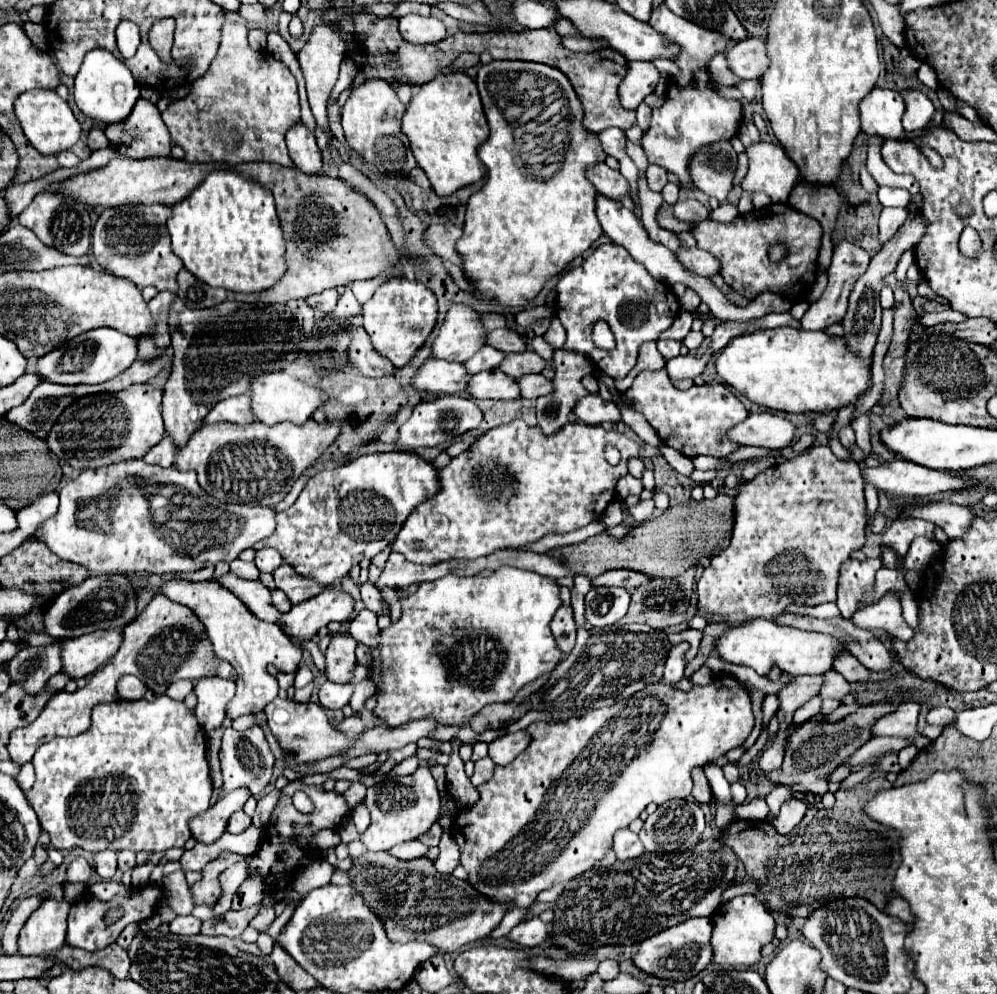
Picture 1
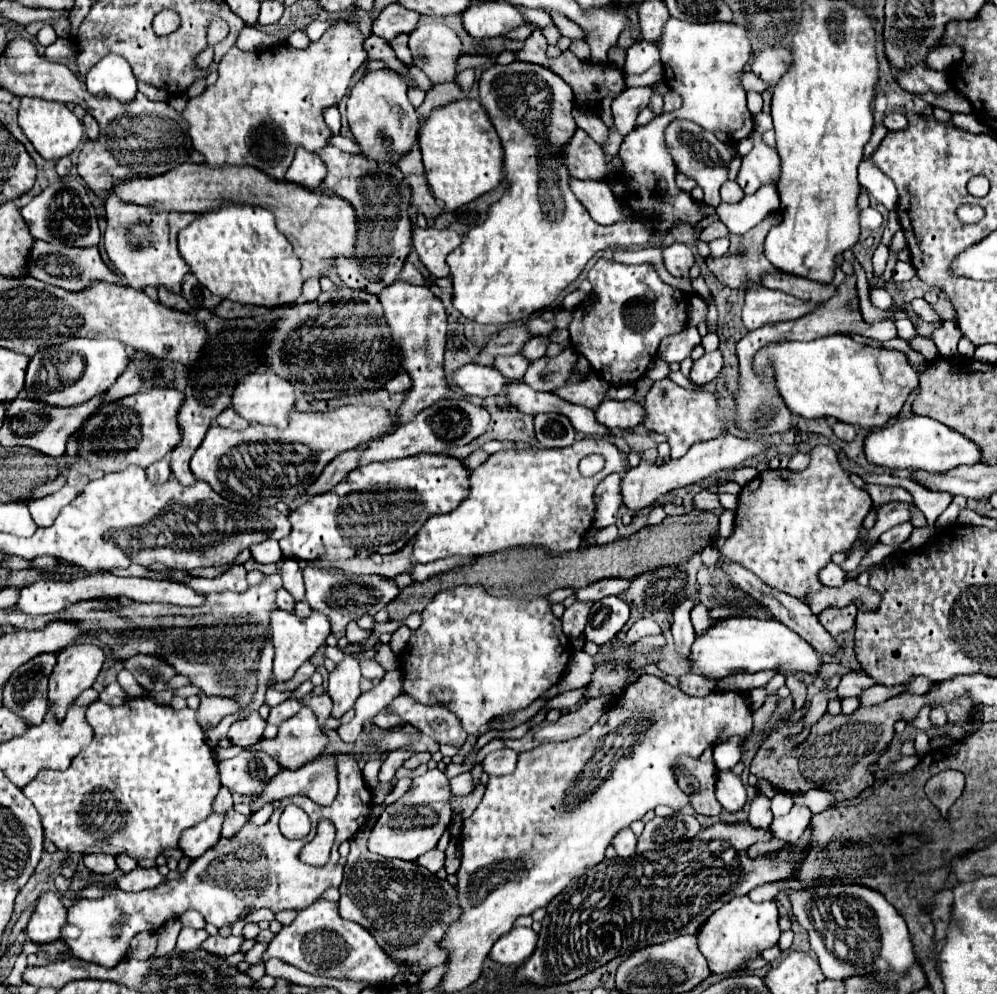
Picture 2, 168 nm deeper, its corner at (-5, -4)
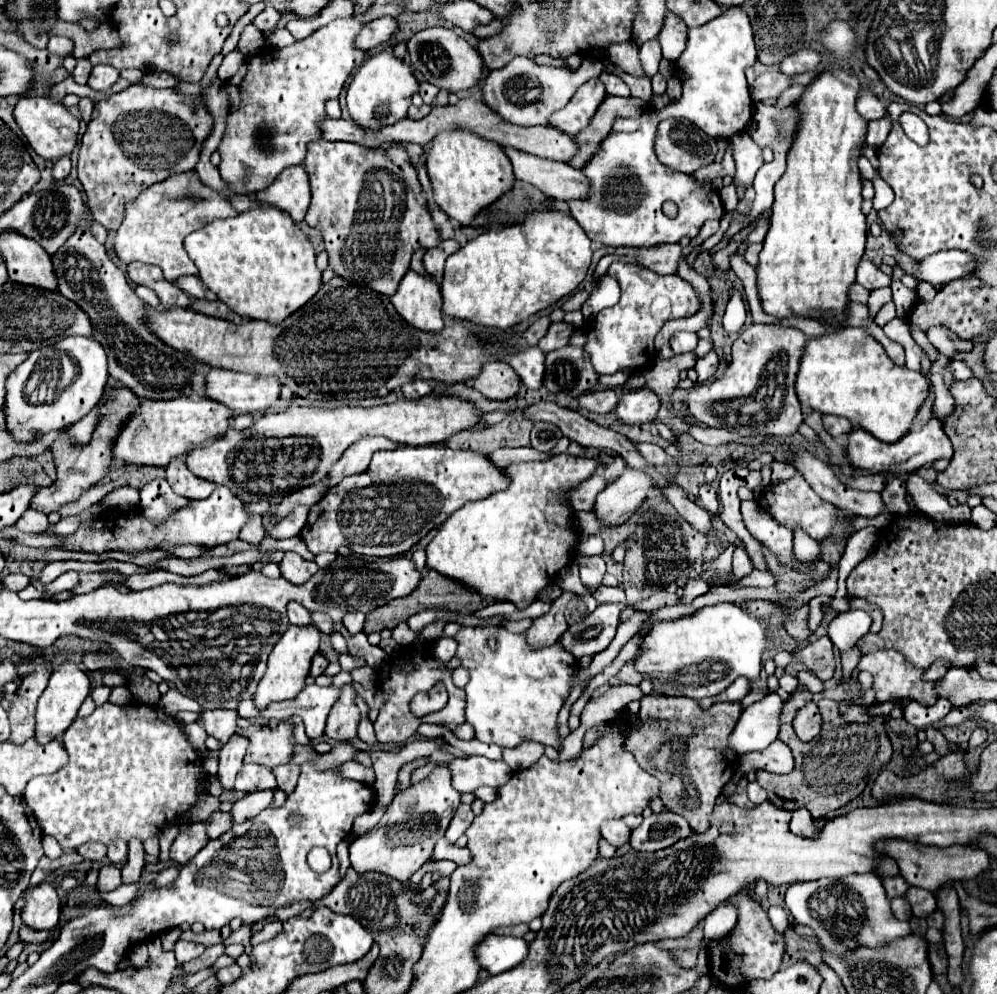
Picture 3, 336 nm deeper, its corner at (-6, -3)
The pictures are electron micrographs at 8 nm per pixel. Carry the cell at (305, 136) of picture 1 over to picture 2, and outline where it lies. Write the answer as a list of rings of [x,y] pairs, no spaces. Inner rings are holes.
[[[298,148],[284,180],[294,180],[294,184],[306,184],[308,188],[318,188],[324,174],[326,174],[324,162],[314,152]]]

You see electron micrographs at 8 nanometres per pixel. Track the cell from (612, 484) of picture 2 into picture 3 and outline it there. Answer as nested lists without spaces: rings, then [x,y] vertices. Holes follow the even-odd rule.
[[[595,473],[591,479],[587,479],[585,483],[581,483],[579,487],[575,487],[575,491],[571,493],[571,507],[575,507],[575,511],[593,511],[597,495],[605,487],[607,487],[605,477],[599,475],[599,473]]]

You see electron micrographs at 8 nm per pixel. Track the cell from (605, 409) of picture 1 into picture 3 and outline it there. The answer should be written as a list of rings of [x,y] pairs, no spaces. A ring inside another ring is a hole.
[[[641,389],[635,393],[621,395],[613,413],[617,415],[617,419],[621,419],[627,425],[643,425],[655,421],[659,405],[661,403],[653,391]]]

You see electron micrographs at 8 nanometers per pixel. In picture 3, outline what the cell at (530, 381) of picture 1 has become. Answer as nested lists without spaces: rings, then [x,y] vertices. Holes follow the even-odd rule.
[[[595,389],[577,397],[579,411],[593,411],[593,413],[609,413],[617,403],[617,393],[613,389]]]

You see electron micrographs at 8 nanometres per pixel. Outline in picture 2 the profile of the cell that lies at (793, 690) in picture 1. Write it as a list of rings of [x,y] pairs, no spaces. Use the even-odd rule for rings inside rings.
[[[854,670],[854,672],[848,672],[844,674],[840,686],[838,686],[838,696],[840,698],[846,698],[846,696],[862,696],[862,692],[870,686],[878,684],[874,678],[866,676],[864,670]]]

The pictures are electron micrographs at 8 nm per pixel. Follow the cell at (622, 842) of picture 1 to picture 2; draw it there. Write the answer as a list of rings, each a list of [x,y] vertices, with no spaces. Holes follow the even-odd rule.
[[[624,828],[622,832],[618,832],[612,840],[612,846],[616,848],[620,858],[630,858],[636,852],[636,836],[630,828]]]

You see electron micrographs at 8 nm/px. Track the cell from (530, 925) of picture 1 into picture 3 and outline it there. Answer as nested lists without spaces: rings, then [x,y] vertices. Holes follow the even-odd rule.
[[[487,935],[487,939],[479,943],[479,961],[491,975],[499,975],[511,967],[517,967],[525,961],[527,953],[529,943],[523,937]]]

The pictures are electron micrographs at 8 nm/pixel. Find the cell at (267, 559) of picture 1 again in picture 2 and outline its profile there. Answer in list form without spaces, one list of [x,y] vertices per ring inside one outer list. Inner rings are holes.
[[[264,540],[262,544],[252,544],[250,552],[256,558],[256,562],[260,562],[260,564],[274,564],[282,556],[282,550],[276,540]]]

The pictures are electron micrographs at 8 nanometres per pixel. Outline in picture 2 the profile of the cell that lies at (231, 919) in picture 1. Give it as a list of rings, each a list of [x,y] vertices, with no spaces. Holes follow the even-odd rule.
[[[210,936],[208,940],[202,942],[202,950],[206,952],[214,952],[216,956],[230,956],[234,952],[238,952],[240,944],[242,944],[242,936],[228,936],[228,938],[222,938],[222,936]]]

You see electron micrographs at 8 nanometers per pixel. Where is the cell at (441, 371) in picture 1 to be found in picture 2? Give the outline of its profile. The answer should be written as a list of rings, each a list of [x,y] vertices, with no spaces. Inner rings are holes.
[[[468,364],[454,372],[456,388],[468,396],[478,396],[478,398],[498,396],[506,382],[508,380],[504,376],[500,376],[500,372],[496,368],[488,368],[488,366],[480,366],[480,364]]]

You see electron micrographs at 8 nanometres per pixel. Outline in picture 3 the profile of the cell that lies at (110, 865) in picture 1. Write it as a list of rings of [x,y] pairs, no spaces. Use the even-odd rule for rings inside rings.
[[[85,843],[83,847],[77,849],[77,853],[89,861],[101,861],[107,855],[107,847],[103,843]]]

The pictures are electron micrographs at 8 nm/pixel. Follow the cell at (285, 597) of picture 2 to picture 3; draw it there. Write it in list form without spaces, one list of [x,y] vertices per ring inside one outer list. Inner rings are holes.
[[[297,601],[287,603],[287,615],[289,615],[291,625],[309,625],[311,623],[309,611],[303,605],[299,605]]]

